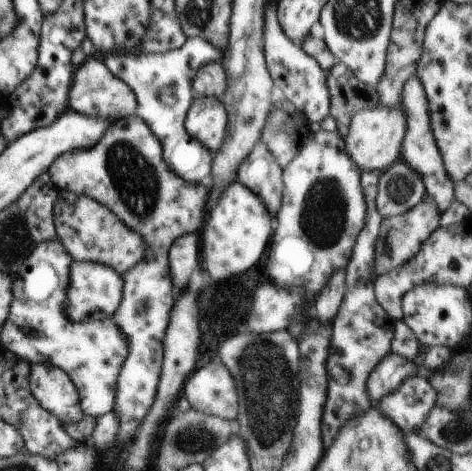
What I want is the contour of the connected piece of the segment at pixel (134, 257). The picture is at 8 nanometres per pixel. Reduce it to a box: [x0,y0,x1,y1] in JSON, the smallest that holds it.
[53,189,150,275]

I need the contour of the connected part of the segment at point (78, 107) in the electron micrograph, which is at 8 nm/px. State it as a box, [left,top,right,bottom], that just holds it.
[69,57,137,122]

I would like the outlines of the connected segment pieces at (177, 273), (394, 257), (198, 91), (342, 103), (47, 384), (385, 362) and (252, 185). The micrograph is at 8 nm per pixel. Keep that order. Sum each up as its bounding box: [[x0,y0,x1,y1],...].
[[169,233,199,290],[373,194,441,276],[192,61,228,99],[327,60,380,138],[29,364,83,422],[366,352,416,402],[237,143,283,218]]

